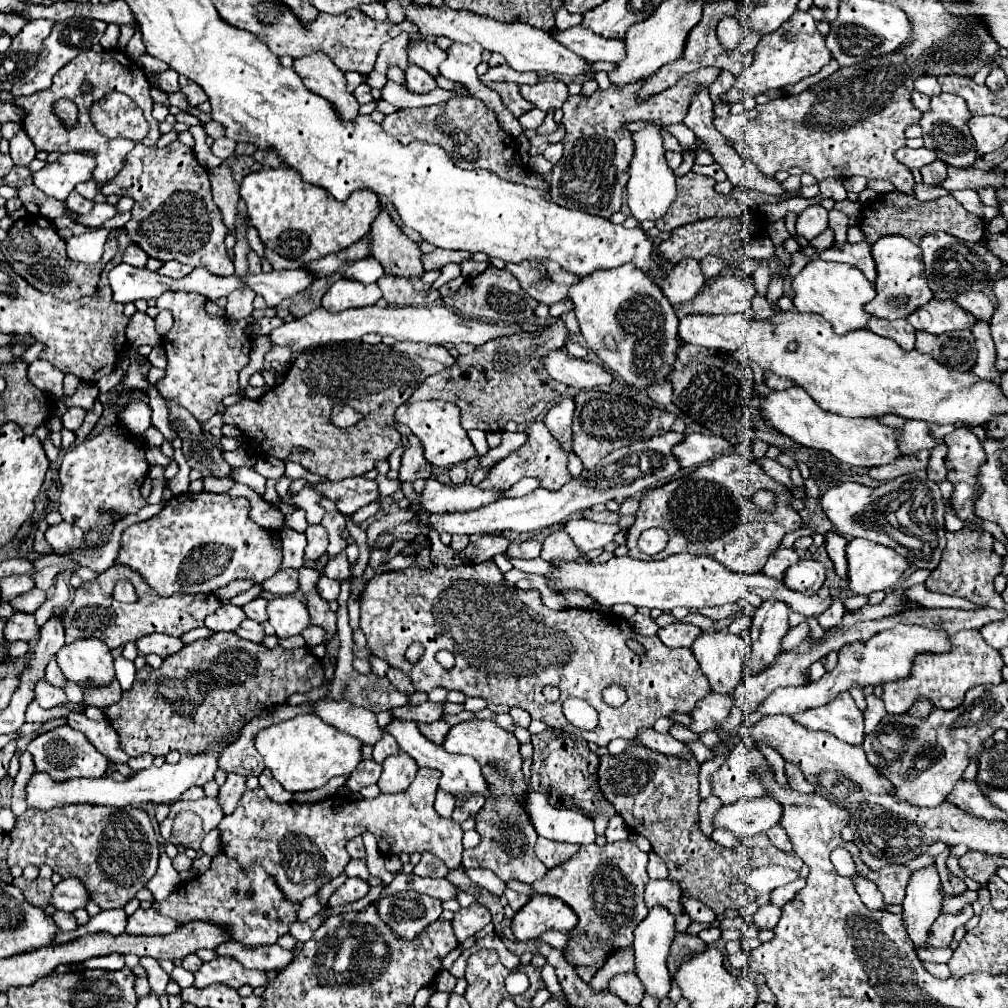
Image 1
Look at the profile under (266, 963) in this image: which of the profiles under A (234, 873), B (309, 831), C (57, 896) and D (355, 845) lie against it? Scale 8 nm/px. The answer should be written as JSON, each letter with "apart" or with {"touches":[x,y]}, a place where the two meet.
{"A":{"touches":[250,948]},"B":"apart","C":"apart","D":"apart"}

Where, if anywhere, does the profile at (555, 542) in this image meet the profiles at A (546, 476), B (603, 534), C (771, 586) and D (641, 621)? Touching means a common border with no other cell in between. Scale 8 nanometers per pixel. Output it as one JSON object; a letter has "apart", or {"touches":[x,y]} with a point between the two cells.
{"A":"apart","B":{"touches":[571,539]},"C":{"touches":[565,560]},"D":"apart"}

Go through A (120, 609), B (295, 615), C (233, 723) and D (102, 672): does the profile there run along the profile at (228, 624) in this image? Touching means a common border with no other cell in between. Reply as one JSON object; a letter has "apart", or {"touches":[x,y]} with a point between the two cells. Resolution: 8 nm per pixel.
{"A":{"touches":[210,613]},"B":"apart","C":{"touches":[223,631]},"D":"apart"}

